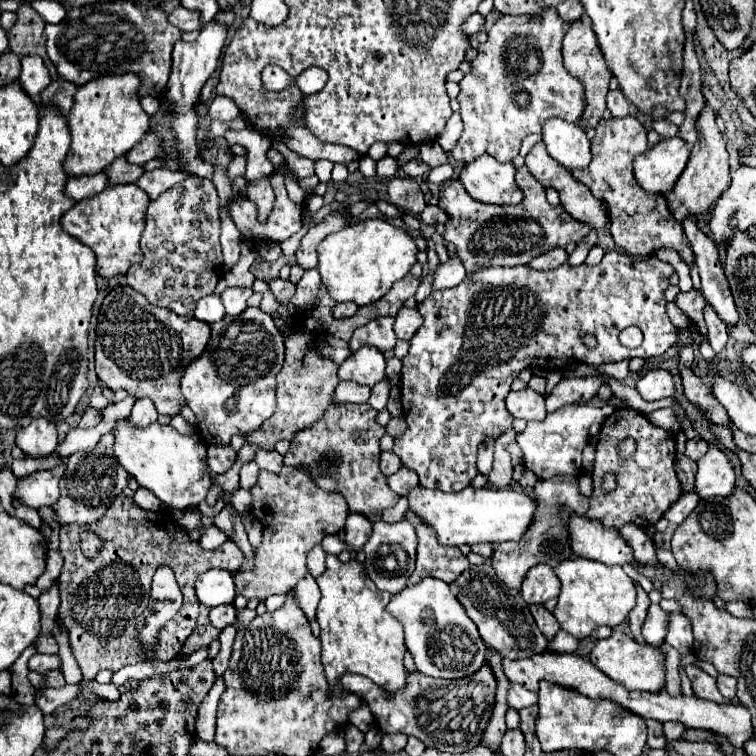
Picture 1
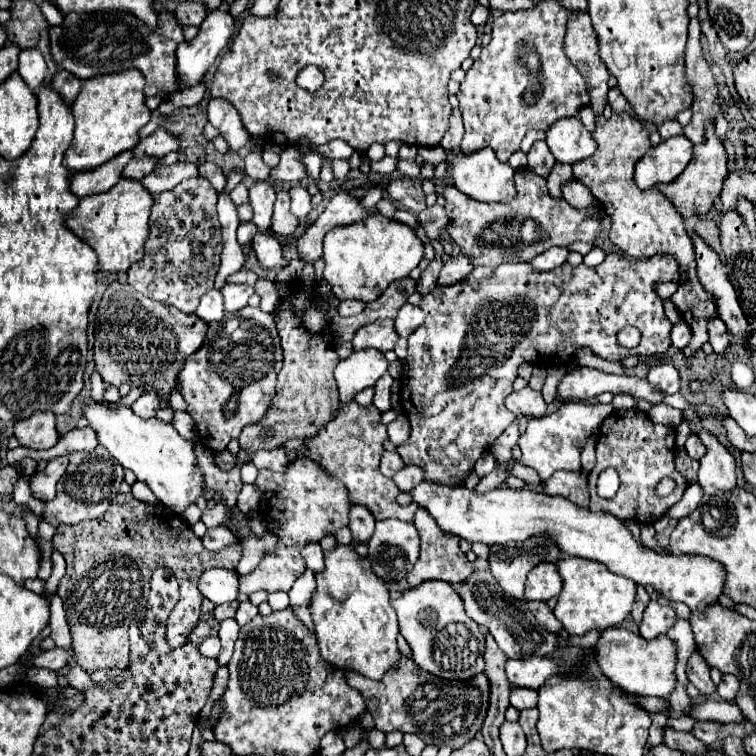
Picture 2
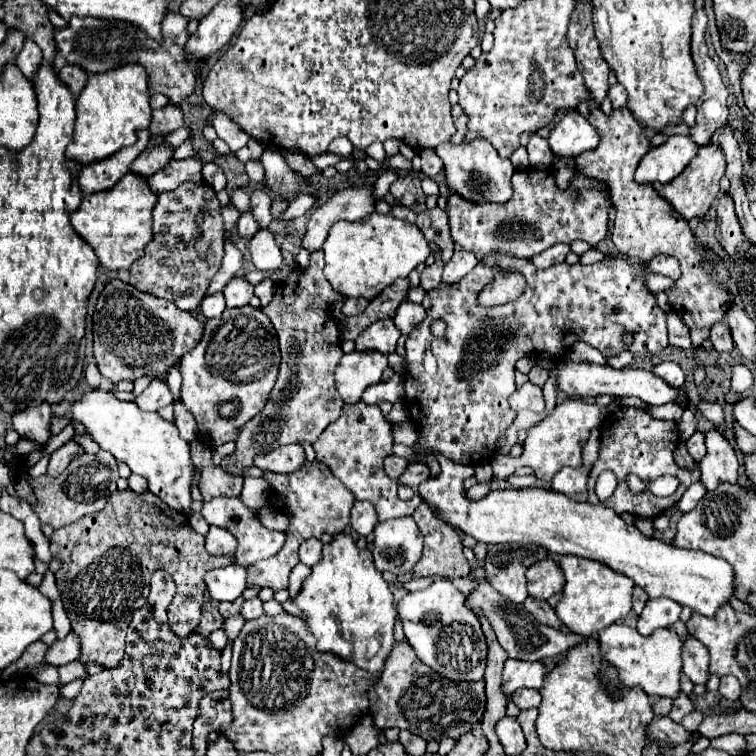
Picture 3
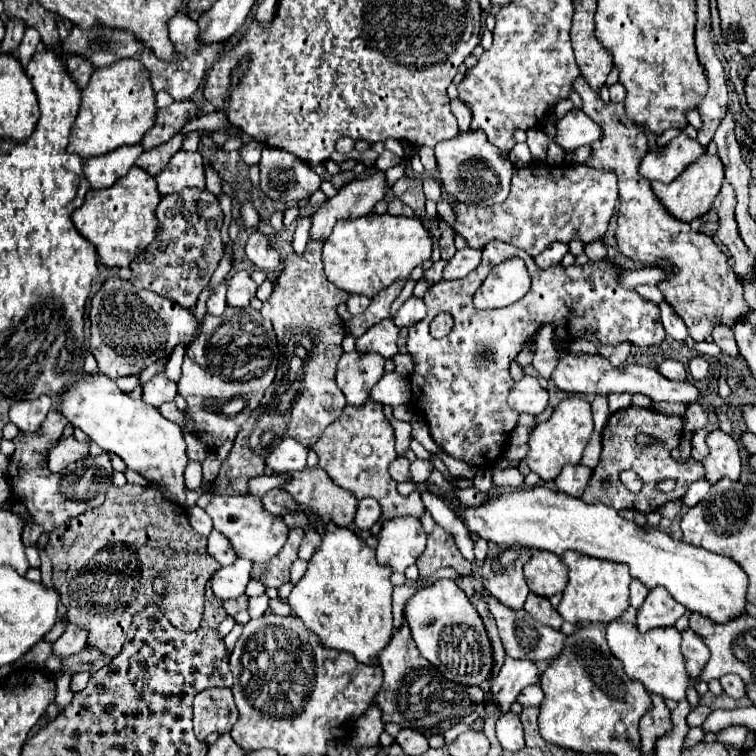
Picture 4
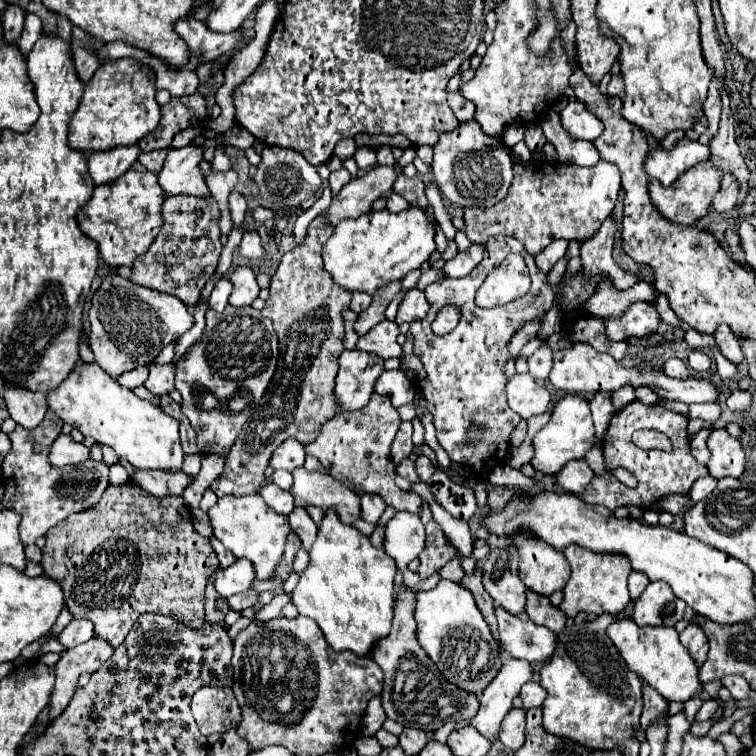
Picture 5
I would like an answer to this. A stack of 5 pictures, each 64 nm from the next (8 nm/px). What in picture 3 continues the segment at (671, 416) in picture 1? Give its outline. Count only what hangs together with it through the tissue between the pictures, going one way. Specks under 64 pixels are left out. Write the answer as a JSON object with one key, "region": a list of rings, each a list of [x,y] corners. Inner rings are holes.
{"region":[[[670,402],[670,404],[664,404],[664,406],[650,406],[648,412],[660,420],[678,420],[680,418],[680,404],[676,402]]]}

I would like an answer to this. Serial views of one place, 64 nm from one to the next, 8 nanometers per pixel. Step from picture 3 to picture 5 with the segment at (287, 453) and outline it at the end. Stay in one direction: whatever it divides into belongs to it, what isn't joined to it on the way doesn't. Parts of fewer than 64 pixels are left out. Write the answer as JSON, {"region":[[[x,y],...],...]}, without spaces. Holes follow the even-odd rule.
{"region":[[[288,438],[286,442],[282,442],[276,450],[276,454],[272,454],[270,458],[270,466],[276,470],[276,468],[282,468],[282,470],[294,470],[294,468],[300,468],[304,464],[304,448],[298,440],[294,438]]]}

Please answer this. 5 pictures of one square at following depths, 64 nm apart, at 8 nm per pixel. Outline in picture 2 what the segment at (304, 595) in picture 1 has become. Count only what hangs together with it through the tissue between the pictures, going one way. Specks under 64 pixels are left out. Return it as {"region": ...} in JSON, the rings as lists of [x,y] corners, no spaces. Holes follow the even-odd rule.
{"region":[[[306,568],[288,592],[290,594],[290,604],[292,606],[308,606],[312,590],[314,590],[314,572]]]}

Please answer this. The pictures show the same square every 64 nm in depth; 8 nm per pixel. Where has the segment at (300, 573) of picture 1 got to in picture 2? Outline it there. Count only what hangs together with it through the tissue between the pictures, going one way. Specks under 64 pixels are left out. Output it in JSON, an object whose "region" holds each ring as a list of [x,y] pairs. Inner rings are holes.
{"region":[[[298,458],[288,472],[260,470],[254,484],[264,492],[260,500],[262,512],[268,518],[280,522],[280,530],[276,532],[280,536],[280,548],[276,548],[272,556],[264,556],[264,560],[250,574],[242,576],[240,592],[244,594],[252,594],[256,590],[288,592],[296,576],[302,574],[306,568],[300,556],[300,548],[304,548],[304,544],[308,542],[318,542],[326,534],[336,534],[338,528],[346,526],[352,502],[344,484],[340,484],[338,478],[332,478],[320,464],[316,464],[310,458]]]}

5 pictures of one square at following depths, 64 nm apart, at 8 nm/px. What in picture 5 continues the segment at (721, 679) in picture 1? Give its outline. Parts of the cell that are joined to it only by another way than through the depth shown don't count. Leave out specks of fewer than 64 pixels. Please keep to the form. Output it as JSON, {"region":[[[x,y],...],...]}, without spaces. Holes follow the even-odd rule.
{"region":[[[724,676],[722,678],[722,684],[732,692],[732,696],[736,698],[736,700],[744,700],[744,698],[748,698],[748,694],[750,694],[750,684],[748,684],[748,680],[744,680],[742,676]]]}

